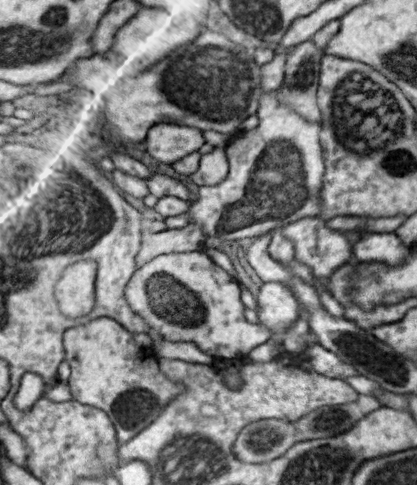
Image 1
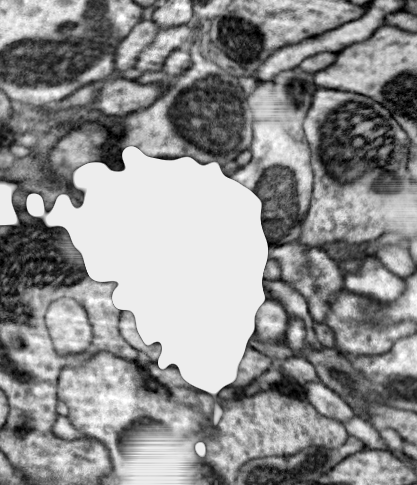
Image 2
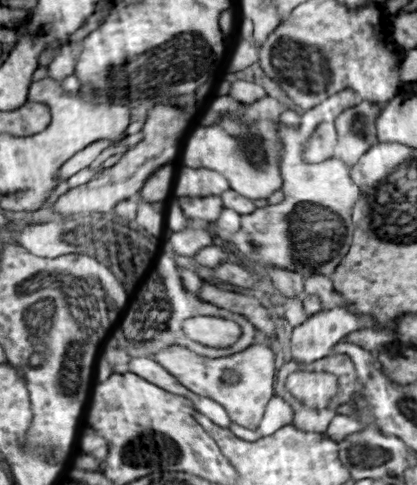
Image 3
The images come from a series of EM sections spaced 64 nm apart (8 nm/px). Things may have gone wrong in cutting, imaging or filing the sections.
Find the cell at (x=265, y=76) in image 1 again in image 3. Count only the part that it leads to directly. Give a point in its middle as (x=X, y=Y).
(x=320, y=147)

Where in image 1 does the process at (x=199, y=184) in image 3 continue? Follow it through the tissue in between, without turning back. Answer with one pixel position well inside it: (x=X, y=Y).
(x=167, y=144)

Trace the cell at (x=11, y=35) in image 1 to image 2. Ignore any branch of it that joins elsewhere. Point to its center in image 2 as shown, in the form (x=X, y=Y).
(x=57, y=13)

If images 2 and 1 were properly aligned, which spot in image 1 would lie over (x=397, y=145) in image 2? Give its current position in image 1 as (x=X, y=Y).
(x=409, y=121)

